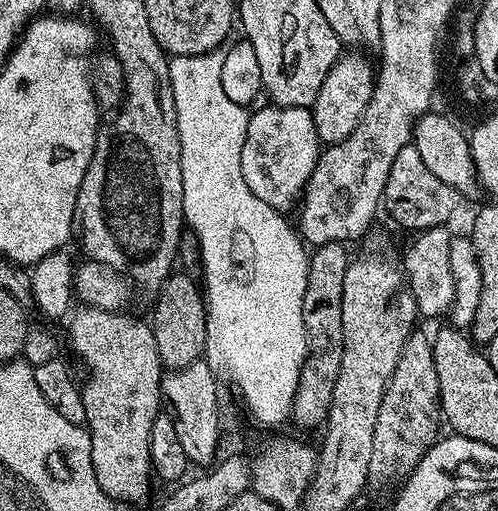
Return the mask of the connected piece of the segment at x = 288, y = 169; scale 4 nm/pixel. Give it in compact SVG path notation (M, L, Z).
M270 103L265 110L252 114L247 123L247 135L240 151L243 181L263 203L287 211L300 200L322 148L309 109L282 109Z

